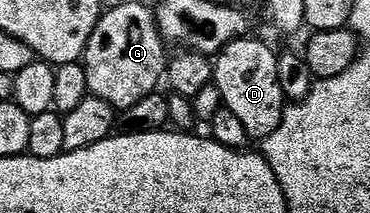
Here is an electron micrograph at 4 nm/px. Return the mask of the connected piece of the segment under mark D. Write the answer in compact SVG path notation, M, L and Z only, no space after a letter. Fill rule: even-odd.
M253 38L232 39L219 52L213 64L212 86L219 89L223 106L231 109L231 113L243 121L243 129L247 129L250 140L264 141L271 133L275 133L275 129L279 129L287 98L281 88L283 72L278 52L273 52L263 40Z

